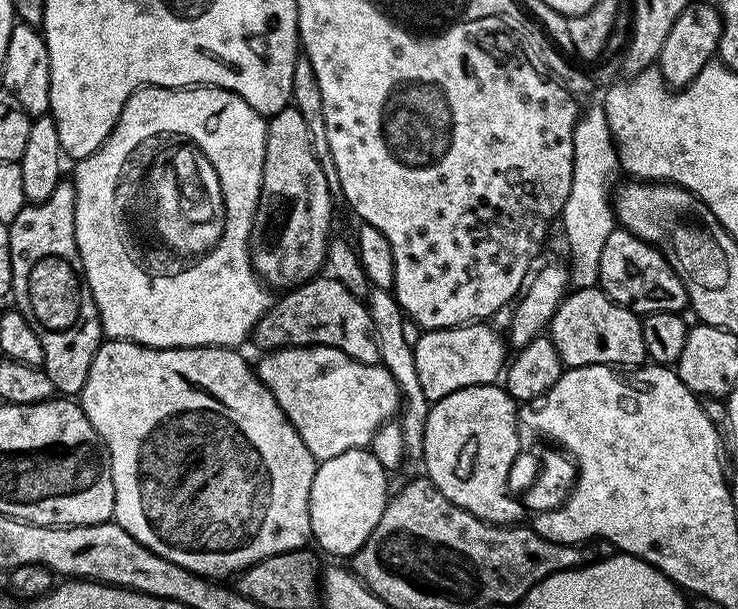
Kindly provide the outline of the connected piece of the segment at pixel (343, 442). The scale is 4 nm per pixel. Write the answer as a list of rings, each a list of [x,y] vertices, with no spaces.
[[[326,346],[277,348],[261,356],[264,357],[260,364],[255,365],[256,375],[270,390],[270,394],[274,394],[278,406],[282,406],[294,430],[298,430],[302,442],[306,442],[306,450],[310,450],[318,462],[346,454],[346,450],[368,448],[376,431],[401,411],[399,384],[381,363],[363,364],[342,354],[342,350]]]

